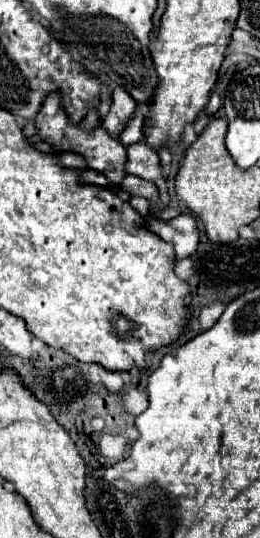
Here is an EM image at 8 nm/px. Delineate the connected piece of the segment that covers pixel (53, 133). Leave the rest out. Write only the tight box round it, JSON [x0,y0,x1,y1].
[35,92,125,184]

